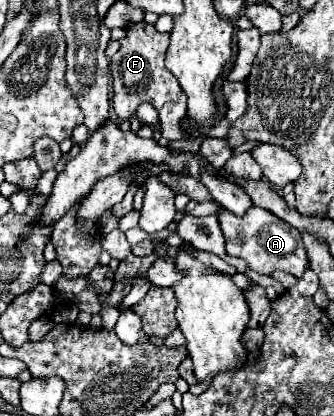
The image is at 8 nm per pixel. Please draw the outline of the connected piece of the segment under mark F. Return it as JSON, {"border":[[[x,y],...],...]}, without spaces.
{"border":[[[139,21],[137,25],[129,25],[125,29],[125,37],[119,41],[121,49],[115,53],[111,61],[113,75],[113,111],[119,119],[133,119],[135,111],[141,103],[151,103],[159,113],[161,135],[169,140],[183,140],[183,131],[179,121],[187,113],[187,97],[165,67],[165,53],[169,47],[169,33],[159,33],[155,25]]]}

